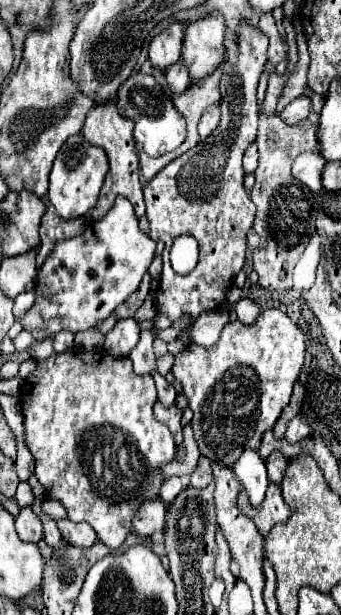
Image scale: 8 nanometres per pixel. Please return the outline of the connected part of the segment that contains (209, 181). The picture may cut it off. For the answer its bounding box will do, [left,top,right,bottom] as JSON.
[143,22,269,322]

